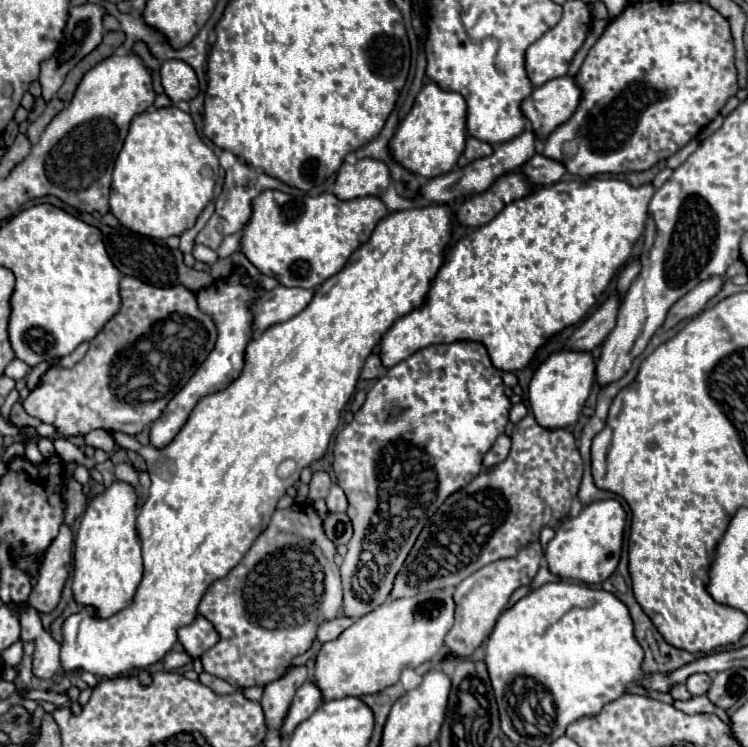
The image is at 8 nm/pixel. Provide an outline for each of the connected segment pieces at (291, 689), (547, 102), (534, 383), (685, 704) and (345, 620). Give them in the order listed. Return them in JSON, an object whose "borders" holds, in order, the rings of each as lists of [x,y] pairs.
{"borders":[[[[291,667],[283,677],[277,681],[269,683],[263,691],[261,707],[265,713],[267,729],[269,731],[279,731],[283,725],[283,719],[287,717],[289,705],[295,697],[295,691],[307,681],[307,669],[305,667]]],[[[563,75],[535,87],[533,93],[523,101],[523,113],[529,119],[537,139],[547,135],[571,117],[581,101],[581,89],[571,75]]],[[[559,351],[553,353],[533,375],[529,383],[529,403],[533,417],[537,423],[549,431],[565,429],[577,423],[579,413],[591,393],[595,377],[595,361],[591,353],[577,353],[577,351]]],[[[701,695],[701,697],[693,697],[693,699],[687,699],[687,701],[675,701],[673,705],[675,705],[679,711],[687,713],[687,715],[695,715],[695,713],[715,713],[715,715],[719,715],[725,723],[731,723],[729,715],[727,715],[725,711],[721,711],[719,707],[711,705],[711,701],[707,701],[705,695]]],[[[337,617],[335,621],[327,621],[327,623],[323,623],[321,627],[319,627],[319,631],[317,631],[317,641],[323,645],[323,643],[327,643],[327,641],[333,641],[333,639],[337,639],[347,627],[351,627],[353,625],[353,619],[349,619],[349,617]]]]}

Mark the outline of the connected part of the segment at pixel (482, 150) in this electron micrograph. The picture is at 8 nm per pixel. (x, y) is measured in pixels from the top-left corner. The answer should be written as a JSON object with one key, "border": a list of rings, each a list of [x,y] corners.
{"border":[[[467,137],[467,147],[465,147],[465,153],[463,153],[463,159],[467,159],[467,163],[481,159],[481,157],[487,157],[491,153],[493,153],[493,147],[489,143],[479,141],[475,137]]]}

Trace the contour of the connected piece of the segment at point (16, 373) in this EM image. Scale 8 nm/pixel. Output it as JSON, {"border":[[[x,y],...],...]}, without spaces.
{"border":[[[13,359],[7,365],[7,369],[5,369],[5,375],[11,377],[11,379],[15,379],[15,381],[21,381],[27,373],[29,373],[29,365],[23,363],[23,361],[19,361],[19,359]]]}

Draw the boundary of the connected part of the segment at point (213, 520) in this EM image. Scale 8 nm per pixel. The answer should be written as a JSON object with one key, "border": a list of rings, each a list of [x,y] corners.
{"border":[[[429,205],[429,207],[421,207],[421,209],[407,209],[407,211],[397,211],[397,213],[387,215],[385,219],[379,221],[379,225],[375,227],[371,239],[367,243],[363,243],[349,257],[345,267],[337,275],[329,277],[323,285],[317,287],[315,297],[307,305],[307,309],[303,309],[299,315],[291,317],[289,321],[283,321],[283,323],[277,323],[277,325],[269,327],[263,335],[259,335],[257,339],[253,339],[249,343],[247,353],[245,353],[245,367],[243,367],[243,373],[239,375],[239,379],[235,379],[227,389],[203,397],[195,405],[195,409],[191,411],[187,423],[181,427],[181,431],[175,435],[175,439],[169,445],[157,449],[157,447],[151,447],[151,445],[143,446],[135,437],[127,434],[111,433],[115,443],[119,443],[121,448],[136,451],[143,455],[143,459],[147,463],[147,473],[151,477],[149,497],[143,501],[143,505],[139,509],[139,515],[137,515],[137,529],[139,529],[139,537],[141,537],[141,557],[143,557],[143,579],[141,579],[141,583],[139,583],[139,587],[137,587],[137,591],[133,595],[133,601],[125,609],[121,609],[121,613],[115,613],[115,615],[103,619],[103,617],[97,615],[95,607],[83,605],[77,613],[69,615],[63,621],[63,625],[61,625],[61,635],[63,635],[63,641],[61,641],[61,671],[63,673],[69,673],[69,675],[75,673],[77,675],[79,671],[87,671],[87,673],[97,675],[97,677],[119,677],[119,675],[123,675],[123,673],[127,673],[131,669],[137,669],[137,671],[139,669],[147,669],[147,667],[155,665],[157,661],[161,661],[171,651],[171,647],[177,641],[177,629],[181,629],[181,627],[185,627],[185,625],[195,621],[199,601],[203,599],[203,595],[209,589],[209,585],[213,581],[217,581],[217,579],[223,579],[241,561],[241,557],[249,551],[249,547],[253,545],[257,535],[267,529],[277,501],[287,493],[287,489],[291,485],[295,485],[295,481],[299,479],[301,469],[305,465],[311,465],[319,457],[323,457],[323,453],[327,451],[331,435],[333,435],[333,431],[339,425],[341,411],[343,411],[343,407],[347,405],[347,401],[351,399],[351,395],[355,391],[355,385],[357,385],[359,373],[363,369],[363,361],[367,359],[367,353],[371,353],[371,349],[375,349],[375,345],[381,341],[383,333],[399,317],[403,317],[403,315],[411,313],[413,309],[417,309],[419,305],[423,305],[425,295],[429,291],[429,283],[433,281],[435,273],[443,265],[443,249],[449,243],[451,227],[453,227],[453,211],[449,207],[445,207],[445,205]]]}

